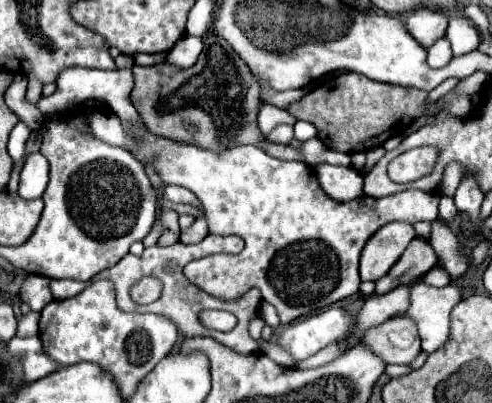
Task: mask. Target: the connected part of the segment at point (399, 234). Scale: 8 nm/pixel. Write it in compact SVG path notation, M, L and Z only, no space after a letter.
M391 222L377 230L361 254L361 280L383 278L413 238L415 230L407 222Z

